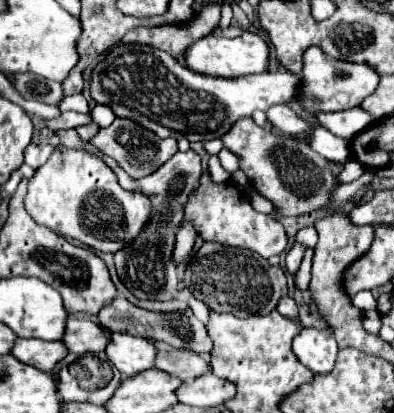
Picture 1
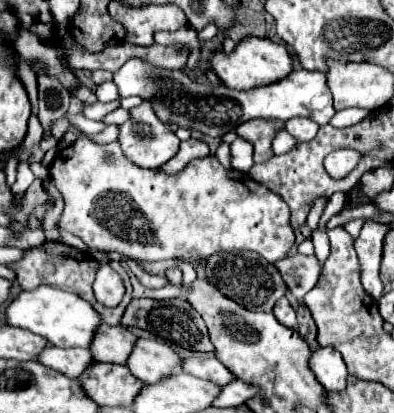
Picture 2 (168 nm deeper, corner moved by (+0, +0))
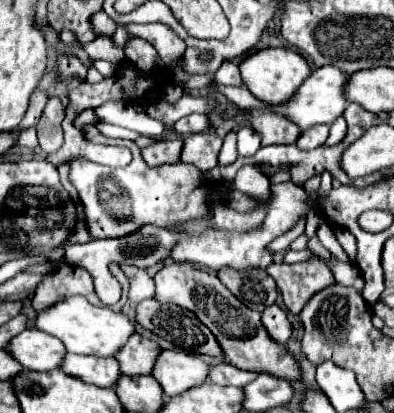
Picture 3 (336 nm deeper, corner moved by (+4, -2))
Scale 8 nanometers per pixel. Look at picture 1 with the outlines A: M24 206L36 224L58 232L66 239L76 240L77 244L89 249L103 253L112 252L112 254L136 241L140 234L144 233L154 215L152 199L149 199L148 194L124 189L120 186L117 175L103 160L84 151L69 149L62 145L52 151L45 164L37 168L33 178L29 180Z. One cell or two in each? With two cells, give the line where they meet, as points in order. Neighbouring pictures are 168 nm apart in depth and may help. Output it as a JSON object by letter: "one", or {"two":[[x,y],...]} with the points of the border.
{"A":"one"}

